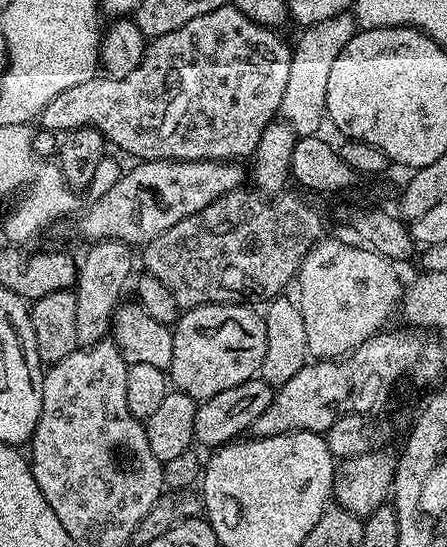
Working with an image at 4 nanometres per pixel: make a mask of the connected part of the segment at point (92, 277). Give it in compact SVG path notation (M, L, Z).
M97 240L79 261L74 291L76 305L74 306L76 326L80 344L87 346L97 344L105 339L112 330L112 317L116 315L121 303L120 291L128 284L128 275L132 272L132 252L129 245L121 240Z

